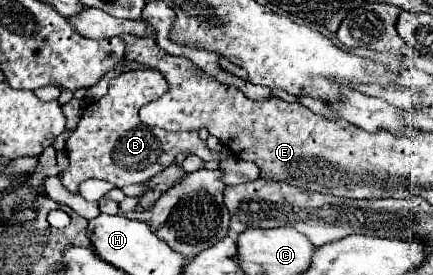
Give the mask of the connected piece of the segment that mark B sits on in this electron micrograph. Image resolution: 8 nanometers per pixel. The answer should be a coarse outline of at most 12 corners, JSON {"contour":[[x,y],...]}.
{"contour":[[154,69],[110,79],[84,109],[60,177],[70,193],[86,179],[144,183],[182,151],[220,161],[196,131],[140,121],[162,97]]}

